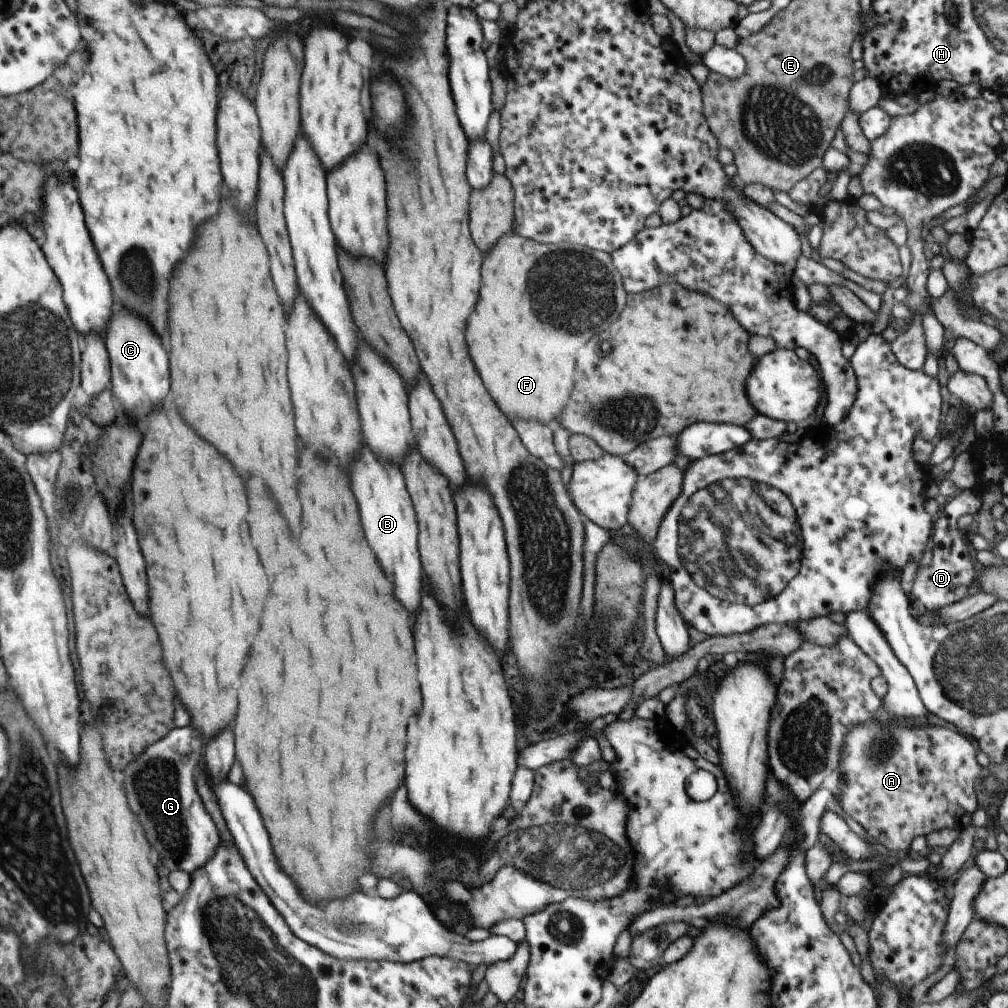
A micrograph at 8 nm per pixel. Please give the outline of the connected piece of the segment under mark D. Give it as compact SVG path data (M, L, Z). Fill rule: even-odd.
M972 488L953 491L946 503L939 508L935 515L935 529L933 529L932 545L927 562L918 564L913 578L913 584L908 598L908 611L911 616L922 615L923 612L933 611L965 598L969 584L973 582L975 570L971 564L970 553L966 550L961 540L960 532L957 529L958 520L964 515L975 514L980 508L980 494Z

